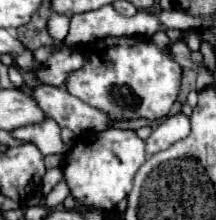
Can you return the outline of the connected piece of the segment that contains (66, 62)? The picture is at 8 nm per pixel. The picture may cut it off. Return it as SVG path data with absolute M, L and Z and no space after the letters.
M62 49L46 61L46 67L40 69L36 73L36 77L46 85L54 85L54 87L62 89L68 79L68 73L82 69L84 63L86 63L86 59L78 49Z

